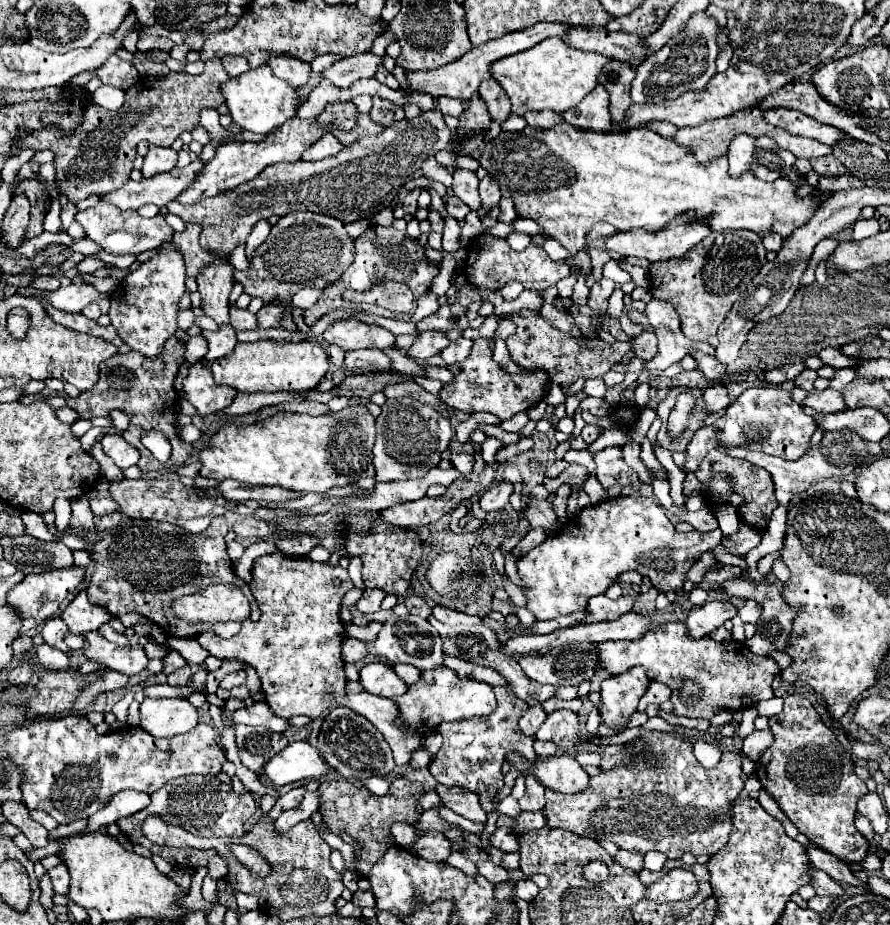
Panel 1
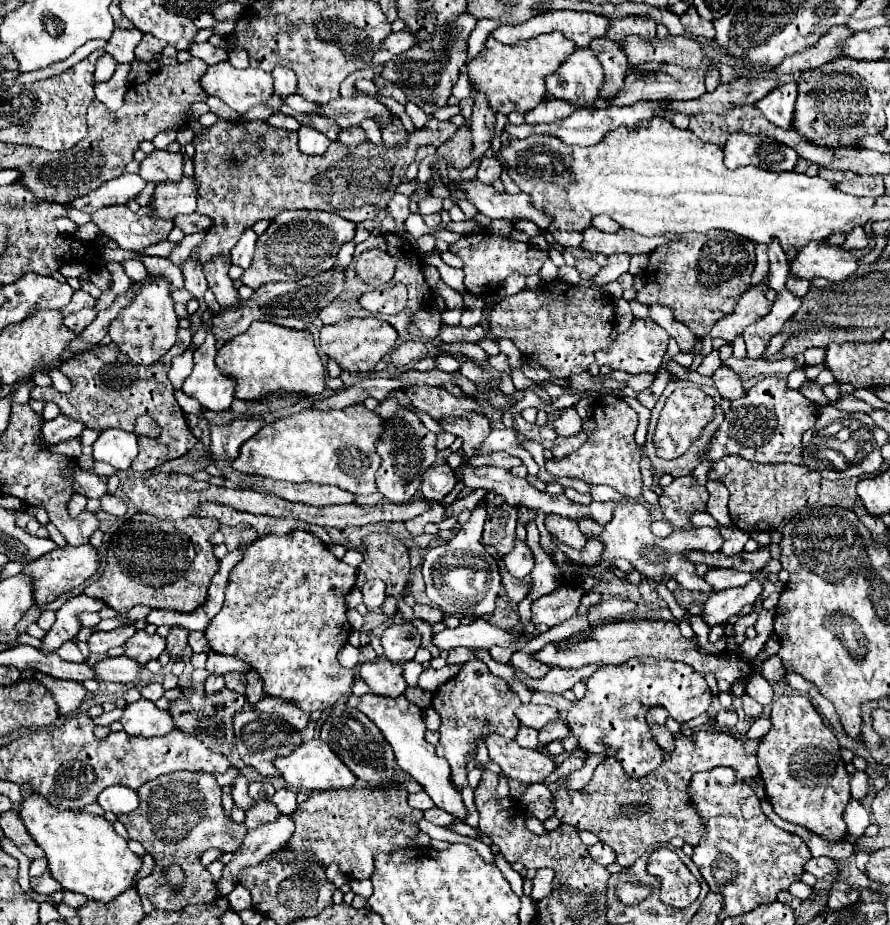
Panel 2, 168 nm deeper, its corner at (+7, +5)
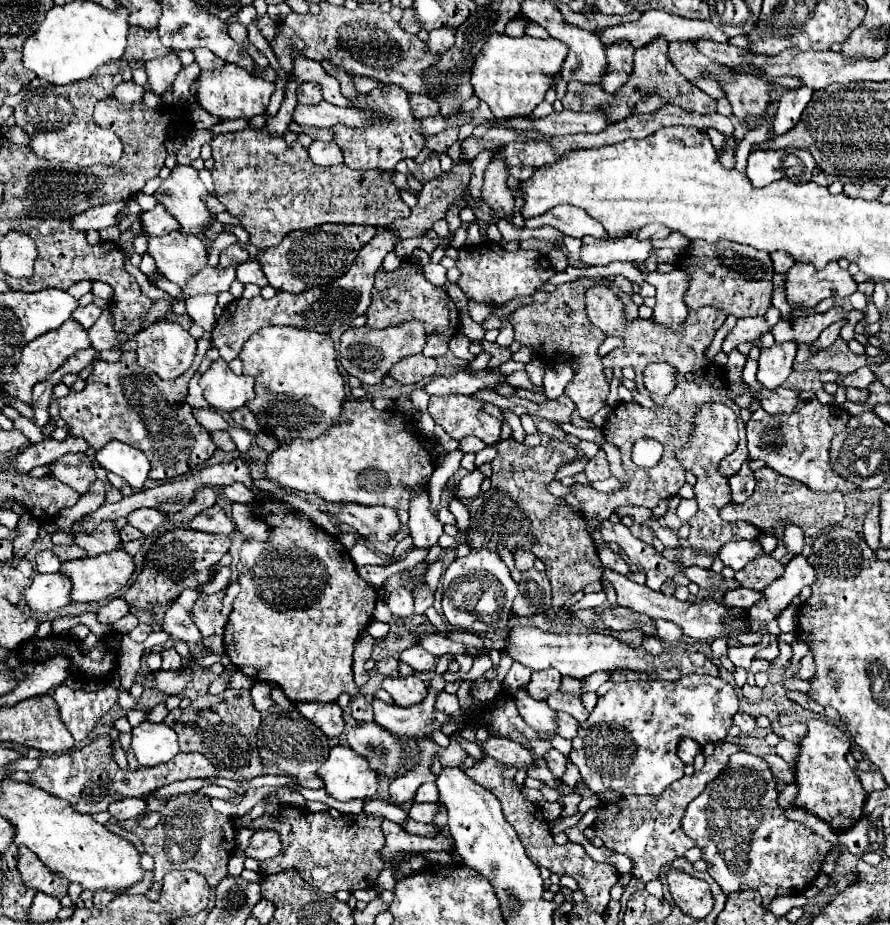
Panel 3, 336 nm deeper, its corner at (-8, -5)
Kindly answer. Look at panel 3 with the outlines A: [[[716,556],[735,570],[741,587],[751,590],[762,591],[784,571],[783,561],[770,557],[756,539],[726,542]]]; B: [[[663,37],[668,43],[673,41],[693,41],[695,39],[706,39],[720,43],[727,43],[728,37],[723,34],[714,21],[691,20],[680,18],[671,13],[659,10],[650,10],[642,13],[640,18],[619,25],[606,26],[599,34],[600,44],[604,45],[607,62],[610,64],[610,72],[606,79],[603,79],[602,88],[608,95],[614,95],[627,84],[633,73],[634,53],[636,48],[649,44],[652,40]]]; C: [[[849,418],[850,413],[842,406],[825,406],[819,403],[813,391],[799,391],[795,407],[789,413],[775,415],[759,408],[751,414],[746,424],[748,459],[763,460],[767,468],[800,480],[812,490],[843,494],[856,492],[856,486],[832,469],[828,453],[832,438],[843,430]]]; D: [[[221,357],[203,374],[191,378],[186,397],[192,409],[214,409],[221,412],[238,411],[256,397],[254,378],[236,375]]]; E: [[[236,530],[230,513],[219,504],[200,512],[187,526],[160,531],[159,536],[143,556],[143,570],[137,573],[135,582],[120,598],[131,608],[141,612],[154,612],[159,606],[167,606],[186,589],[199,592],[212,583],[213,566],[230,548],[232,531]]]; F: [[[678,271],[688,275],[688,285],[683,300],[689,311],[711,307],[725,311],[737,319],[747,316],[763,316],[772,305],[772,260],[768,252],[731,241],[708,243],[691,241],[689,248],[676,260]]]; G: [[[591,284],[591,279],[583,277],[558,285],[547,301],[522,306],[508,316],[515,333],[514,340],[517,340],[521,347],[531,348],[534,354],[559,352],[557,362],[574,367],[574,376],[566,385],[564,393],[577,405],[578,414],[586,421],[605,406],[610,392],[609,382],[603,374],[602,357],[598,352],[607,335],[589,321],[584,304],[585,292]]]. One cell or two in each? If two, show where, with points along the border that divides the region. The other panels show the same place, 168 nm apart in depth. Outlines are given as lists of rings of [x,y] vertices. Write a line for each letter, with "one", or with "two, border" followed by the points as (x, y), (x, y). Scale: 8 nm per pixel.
A: two, border (766, 554), (763, 553), (753, 558), (743, 568), (735, 571)
B: two, border (604, 46), (609, 43), (618, 42), (621, 39), (626, 39), (635, 49)
C: one
D: two, border (200, 375), (197, 383), (202, 390), (202, 397), (210, 408)
E: two, border (186, 527), (207, 531), (228, 536)
F: one
G: one

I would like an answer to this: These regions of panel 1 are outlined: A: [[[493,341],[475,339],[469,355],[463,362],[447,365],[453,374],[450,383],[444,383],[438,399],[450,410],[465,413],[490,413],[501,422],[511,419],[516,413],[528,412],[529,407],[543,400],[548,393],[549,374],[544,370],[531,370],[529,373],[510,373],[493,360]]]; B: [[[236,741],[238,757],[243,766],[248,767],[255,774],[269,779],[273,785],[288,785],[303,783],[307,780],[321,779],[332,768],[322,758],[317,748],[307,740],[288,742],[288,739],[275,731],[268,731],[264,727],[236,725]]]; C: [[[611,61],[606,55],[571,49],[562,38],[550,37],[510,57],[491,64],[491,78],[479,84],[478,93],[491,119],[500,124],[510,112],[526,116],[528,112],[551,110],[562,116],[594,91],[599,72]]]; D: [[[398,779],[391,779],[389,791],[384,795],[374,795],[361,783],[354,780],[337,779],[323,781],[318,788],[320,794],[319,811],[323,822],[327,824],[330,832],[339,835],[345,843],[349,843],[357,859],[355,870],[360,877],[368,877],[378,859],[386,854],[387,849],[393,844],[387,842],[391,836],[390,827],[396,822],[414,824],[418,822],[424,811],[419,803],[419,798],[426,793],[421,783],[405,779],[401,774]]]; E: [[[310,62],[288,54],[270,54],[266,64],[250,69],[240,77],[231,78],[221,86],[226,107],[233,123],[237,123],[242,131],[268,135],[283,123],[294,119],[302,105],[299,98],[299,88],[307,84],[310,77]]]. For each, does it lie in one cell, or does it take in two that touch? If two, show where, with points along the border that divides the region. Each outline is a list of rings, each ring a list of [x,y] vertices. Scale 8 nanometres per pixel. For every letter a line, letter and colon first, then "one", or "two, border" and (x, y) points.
A: one
B: two, border (288, 742), (261, 768), (262, 774)
C: two, border (491, 78), (504, 90), (509, 100), (511, 111)
D: one
E: two, border (265, 64), (279, 78), (298, 88)

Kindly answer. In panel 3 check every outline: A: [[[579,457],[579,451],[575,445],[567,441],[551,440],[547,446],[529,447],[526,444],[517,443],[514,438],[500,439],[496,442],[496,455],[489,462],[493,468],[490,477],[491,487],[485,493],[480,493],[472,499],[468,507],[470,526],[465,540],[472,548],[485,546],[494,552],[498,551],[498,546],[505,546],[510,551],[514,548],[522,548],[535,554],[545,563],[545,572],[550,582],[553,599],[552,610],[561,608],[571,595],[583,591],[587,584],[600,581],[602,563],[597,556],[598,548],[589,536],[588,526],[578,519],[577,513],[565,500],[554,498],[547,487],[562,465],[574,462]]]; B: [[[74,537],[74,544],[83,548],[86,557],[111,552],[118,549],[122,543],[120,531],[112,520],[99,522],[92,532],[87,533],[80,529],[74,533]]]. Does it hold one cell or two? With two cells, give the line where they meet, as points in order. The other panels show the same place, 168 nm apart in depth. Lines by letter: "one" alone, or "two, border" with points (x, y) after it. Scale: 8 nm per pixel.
A: one
B: one

